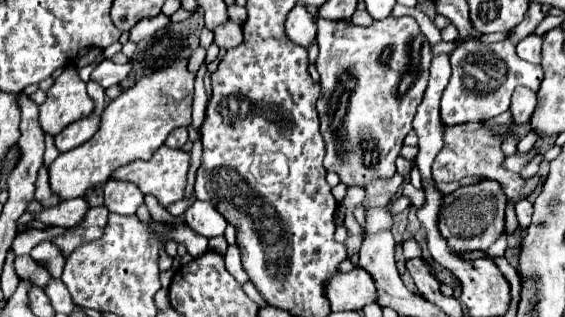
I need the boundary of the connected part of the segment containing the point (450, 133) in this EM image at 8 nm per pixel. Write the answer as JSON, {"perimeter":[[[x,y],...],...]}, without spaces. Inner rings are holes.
{"perimeter":[[[466,122],[462,126],[450,126],[444,132],[444,146],[438,152],[438,156],[434,158],[432,164],[432,178],[436,182],[458,182],[466,176],[478,176],[478,178],[488,178],[488,180],[496,180],[502,184],[504,194],[508,196],[508,202],[516,204],[524,198],[528,198],[538,186],[544,184],[544,178],[540,174],[532,176],[532,178],[522,178],[520,174],[508,172],[506,168],[502,168],[504,162],[504,152],[500,150],[502,138],[498,132],[494,132],[492,128],[484,126],[482,122]]]}

